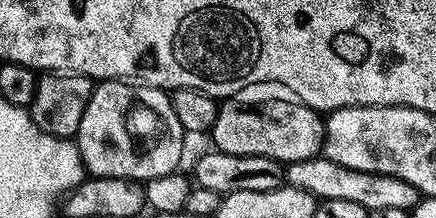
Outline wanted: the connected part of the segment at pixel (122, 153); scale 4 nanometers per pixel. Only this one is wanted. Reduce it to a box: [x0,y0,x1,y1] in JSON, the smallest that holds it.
[76,79,184,181]

